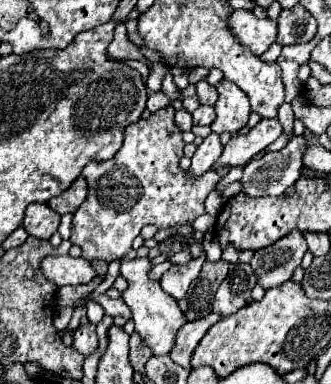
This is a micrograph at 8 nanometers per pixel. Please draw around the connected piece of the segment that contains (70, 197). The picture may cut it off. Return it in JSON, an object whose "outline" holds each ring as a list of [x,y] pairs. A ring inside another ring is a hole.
{"outline":[[[78,176],[72,186],[62,192],[60,196],[52,198],[48,202],[48,206],[52,206],[52,210],[56,210],[58,214],[74,214],[76,208],[80,208],[80,204],[86,200],[86,180],[84,176]]]}

